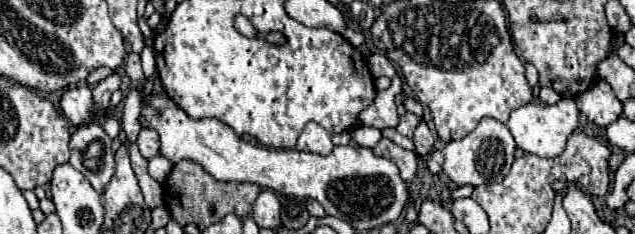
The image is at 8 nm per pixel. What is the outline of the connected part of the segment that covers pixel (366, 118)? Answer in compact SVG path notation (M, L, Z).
M395 75L393 83L389 89L385 91L377 91L375 103L371 107L367 107L365 111L361 111L359 121L361 125L367 127L377 127L377 129L385 129L385 127L397 127L399 125L399 113L395 107L395 95L401 91L401 77Z

